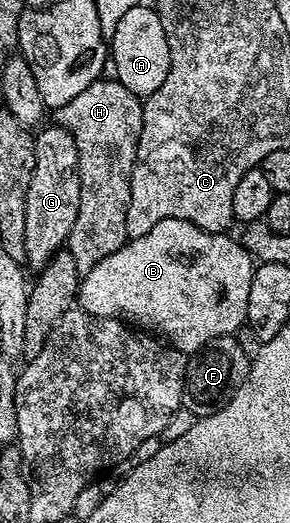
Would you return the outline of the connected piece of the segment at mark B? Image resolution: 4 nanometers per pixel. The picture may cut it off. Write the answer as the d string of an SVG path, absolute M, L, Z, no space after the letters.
M166 218L162 222L158 222L158 226L154 226L154 230L146 230L146 234L131 237L122 247L114 250L114 254L102 258L102 262L98 262L98 266L94 266L89 272L83 273L78 293L79 307L95 316L108 316L111 320L127 322L129 325L167 342L171 347L177 348L182 353L198 352L214 338L235 334L248 318L246 302L250 302L250 282L252 281L254 258L239 239L231 240L230 237L231 235L222 232L207 232L182 218Z

